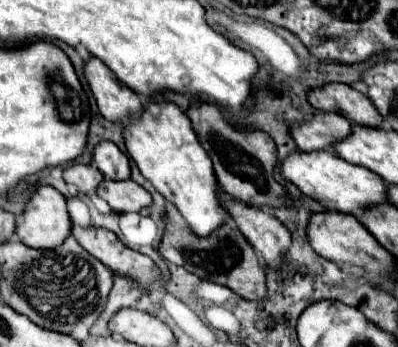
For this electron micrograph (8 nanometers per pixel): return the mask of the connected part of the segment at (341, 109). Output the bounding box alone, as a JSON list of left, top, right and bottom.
[306,83,382,127]

